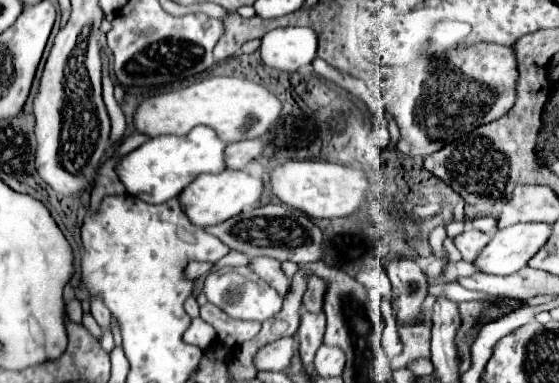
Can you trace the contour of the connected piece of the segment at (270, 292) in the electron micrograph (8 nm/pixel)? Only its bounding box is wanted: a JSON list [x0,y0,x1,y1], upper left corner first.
[203,267,283,321]

